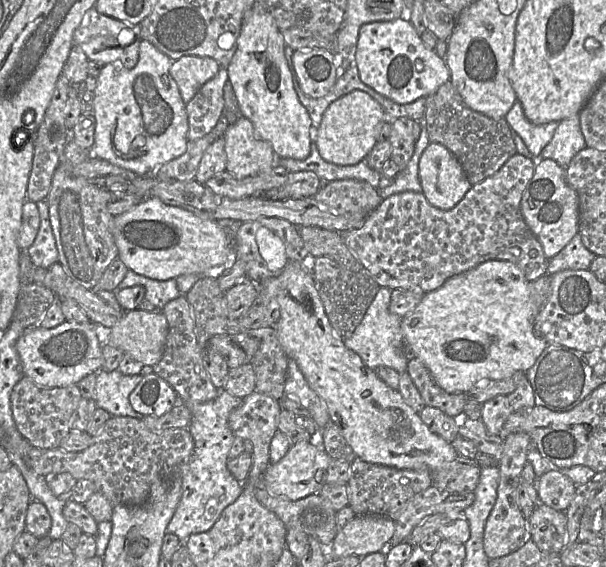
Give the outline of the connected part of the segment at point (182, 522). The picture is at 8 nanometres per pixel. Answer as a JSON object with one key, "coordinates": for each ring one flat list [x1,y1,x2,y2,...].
{"coordinates":[[220,389,218,396,208,402,183,402,179,399,178,404,185,405,192,414,192,420,187,429,194,440,194,450,189,461,179,471,182,483,181,497,166,532,176,535,181,545,184,545,192,534,204,533,210,530,223,510,232,504,242,492,242,483,230,473,227,468,227,462,230,447,235,438,229,427,229,415,242,403,243,399,231,395,224,389]]}

